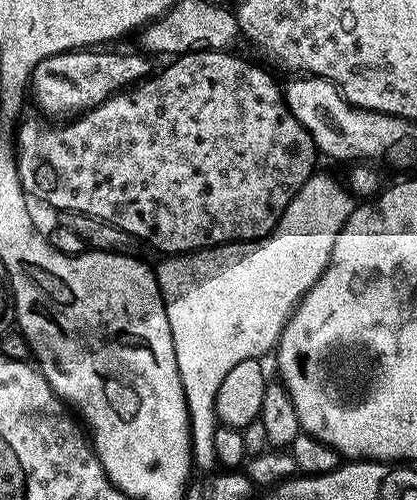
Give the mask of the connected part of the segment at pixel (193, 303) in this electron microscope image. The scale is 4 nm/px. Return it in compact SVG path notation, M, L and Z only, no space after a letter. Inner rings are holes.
M314 176L305 181L305 186L299 188L299 192L289 201L289 208L281 213L281 220L267 238L258 238L255 242L226 242L220 246L211 246L204 250L182 254L180 256L169 256L164 260L165 263L155 270L155 281L159 284L161 295L165 301L167 308L167 320L171 324L171 336L175 344L175 360L179 364L179 376L183 384L183 392L187 400L187 408L189 409L189 427L193 436L193 456L198 467L214 465L215 459L215 432L219 429L217 413L215 412L215 396L217 389L223 385L223 376L227 376L227 372L231 372L231 368L235 368L235 364L239 364L243 360L251 360L252 358L260 359L261 354L265 354L268 350L272 351L276 347L277 339L281 336L281 330L285 327L285 323L289 321L289 316L293 312L293 307L300 303L312 286L317 283L319 276L329 266L329 257L335 248L335 240L339 236L339 232L347 224L348 218L353 215L355 209L355 195L344 181L336 182L333 178L320 178Z

